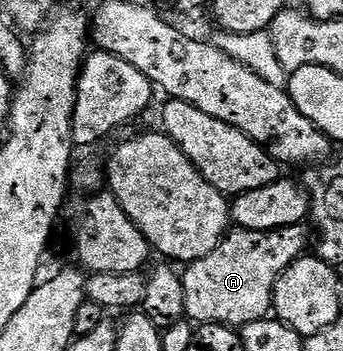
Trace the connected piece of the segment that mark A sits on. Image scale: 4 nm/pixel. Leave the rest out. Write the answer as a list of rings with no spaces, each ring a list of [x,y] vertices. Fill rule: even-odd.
[[[292,224],[279,230],[243,230],[234,228],[222,239],[222,243],[208,256],[189,263],[182,274],[184,284],[184,306],[186,318],[194,324],[220,324],[241,328],[259,322],[271,313],[274,305],[274,285],[276,280],[292,263],[303,257],[312,246],[312,230],[306,224]]]

